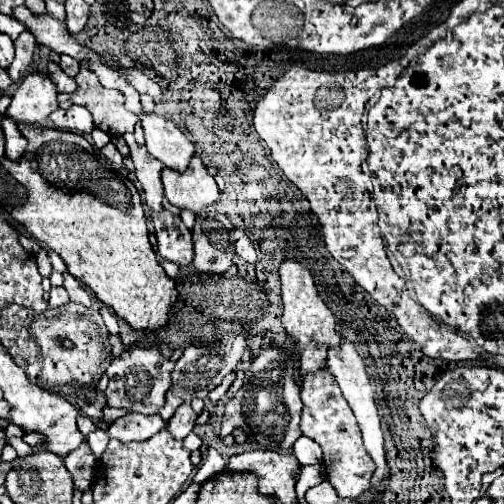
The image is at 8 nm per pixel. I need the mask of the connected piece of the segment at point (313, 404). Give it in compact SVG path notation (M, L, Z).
M318 371L312 375L306 375L302 379L302 423L300 429L306 437L312 437L320 443L324 451L324 467L326 479L334 485L340 497L352 497L356 499L360 493L370 489L370 477L374 473L374 463L368 455L368 451L362 445L360 429L356 423L354 413L350 413L350 407L346 399L342 397L334 377L328 371Z

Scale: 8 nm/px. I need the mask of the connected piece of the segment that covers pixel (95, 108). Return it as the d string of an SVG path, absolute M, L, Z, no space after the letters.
M86 61L80 63L80 73L76 75L78 89L74 93L60 93L58 101L72 101L74 105L86 107L92 117L94 125L108 135L122 135L126 133L126 107L124 95L116 89L106 89L100 85L96 73L88 67Z

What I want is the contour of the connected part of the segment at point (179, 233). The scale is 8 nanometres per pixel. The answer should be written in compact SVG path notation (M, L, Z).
M170 211L152 213L154 221L154 233L158 237L158 251L162 259L172 261L180 267L190 265L192 261L192 235L182 223L180 215L174 215Z

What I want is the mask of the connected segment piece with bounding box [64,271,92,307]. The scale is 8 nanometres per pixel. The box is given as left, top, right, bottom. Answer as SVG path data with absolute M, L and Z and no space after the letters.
M68 271L64 273L64 289L68 291L68 295L70 295L72 301L76 301L76 303L80 303L84 307L90 307L92 305L92 299L90 299L88 291Z

